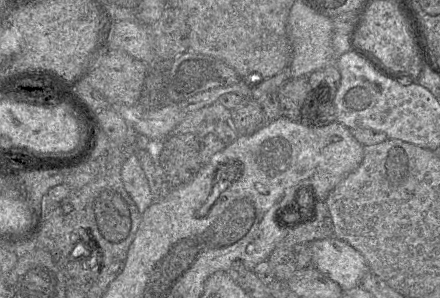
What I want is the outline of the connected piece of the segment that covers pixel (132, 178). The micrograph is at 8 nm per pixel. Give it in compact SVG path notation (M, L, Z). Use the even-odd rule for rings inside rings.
M135 154L129 155L124 161L121 168L121 180L141 214L156 200Z

